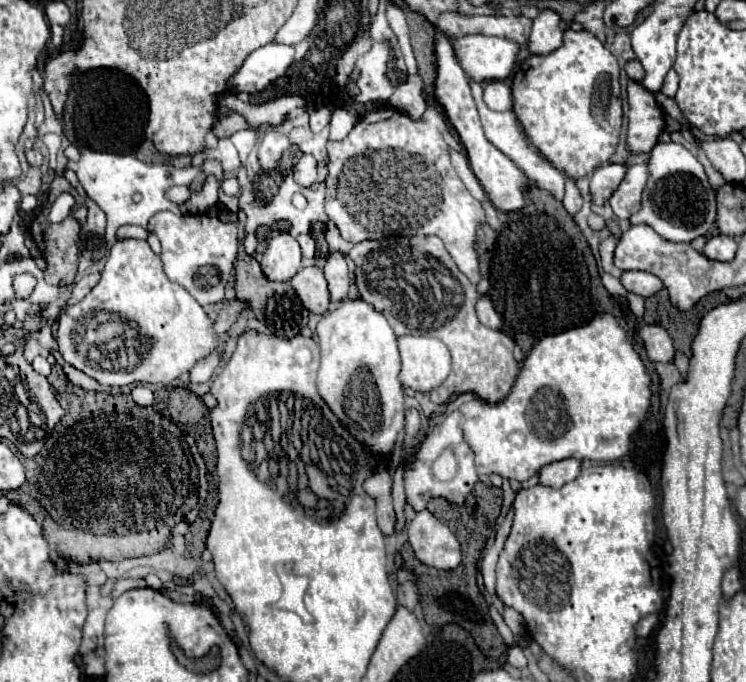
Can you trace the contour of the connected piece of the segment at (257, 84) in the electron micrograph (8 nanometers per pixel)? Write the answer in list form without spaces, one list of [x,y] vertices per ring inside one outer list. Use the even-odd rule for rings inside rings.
[[[266,44],[256,48],[246,56],[242,66],[232,74],[228,86],[234,92],[260,92],[276,78],[284,76],[288,66],[292,64],[294,48],[284,44]]]

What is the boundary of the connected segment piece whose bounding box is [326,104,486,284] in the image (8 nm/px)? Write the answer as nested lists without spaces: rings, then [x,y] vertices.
[[[428,104],[426,106],[426,112],[422,114],[420,120],[396,110],[396,108],[378,108],[374,112],[368,112],[366,116],[362,116],[356,126],[350,130],[350,134],[340,140],[340,142],[332,142],[328,140],[328,178],[326,178],[326,214],[328,218],[338,226],[340,234],[344,240],[356,244],[356,242],[362,242],[362,240],[380,240],[380,238],[386,238],[386,236],[402,236],[402,226],[404,226],[404,236],[428,236],[428,234],[434,234],[438,238],[442,238],[442,242],[446,244],[446,250],[450,252],[452,260],[456,262],[456,266],[460,268],[462,274],[466,274],[466,278],[472,282],[472,284],[478,284],[480,282],[480,268],[478,268],[478,252],[476,252],[476,230],[480,224],[486,222],[486,214],[484,214],[484,208],[482,204],[466,190],[466,186],[462,184],[462,180],[458,178],[454,166],[450,164],[450,148],[444,140],[444,134],[448,134],[448,124],[446,124],[446,118],[444,114],[438,110],[436,104]]]

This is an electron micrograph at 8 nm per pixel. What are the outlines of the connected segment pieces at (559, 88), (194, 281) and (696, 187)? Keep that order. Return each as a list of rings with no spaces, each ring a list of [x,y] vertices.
[[[566,30],[564,44],[548,56],[528,56],[514,74],[514,114],[522,122],[530,142],[568,178],[592,174],[598,166],[608,164],[616,152],[622,128],[622,100],[618,84],[618,62],[610,50],[590,32]]]
[[[158,212],[150,218],[148,230],[158,236],[162,242],[162,264],[166,276],[188,290],[192,298],[196,298],[202,306],[218,304],[224,300],[224,288],[228,276],[232,272],[238,238],[236,238],[236,224],[220,222],[218,218],[206,214],[172,214],[172,212]]]
[[[656,144],[650,154],[650,180],[642,194],[642,208],[630,216],[630,224],[650,224],[670,242],[690,242],[706,234],[716,216],[714,190],[704,174],[702,164],[682,144]]]

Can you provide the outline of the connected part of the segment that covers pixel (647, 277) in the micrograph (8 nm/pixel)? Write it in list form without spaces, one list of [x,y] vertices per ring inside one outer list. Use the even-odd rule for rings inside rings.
[[[622,272],[620,282],[628,292],[634,292],[642,298],[656,294],[664,286],[660,282],[660,278],[656,278],[654,274],[648,274],[648,272]]]

